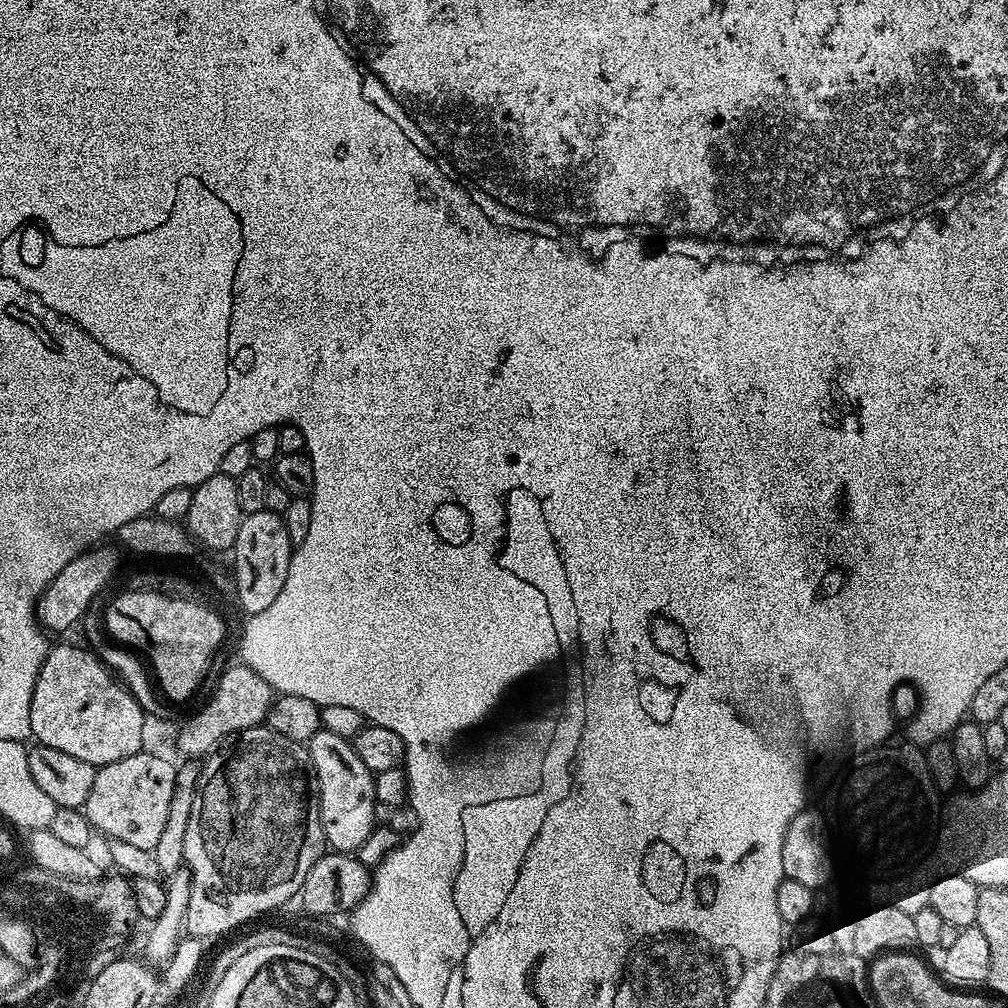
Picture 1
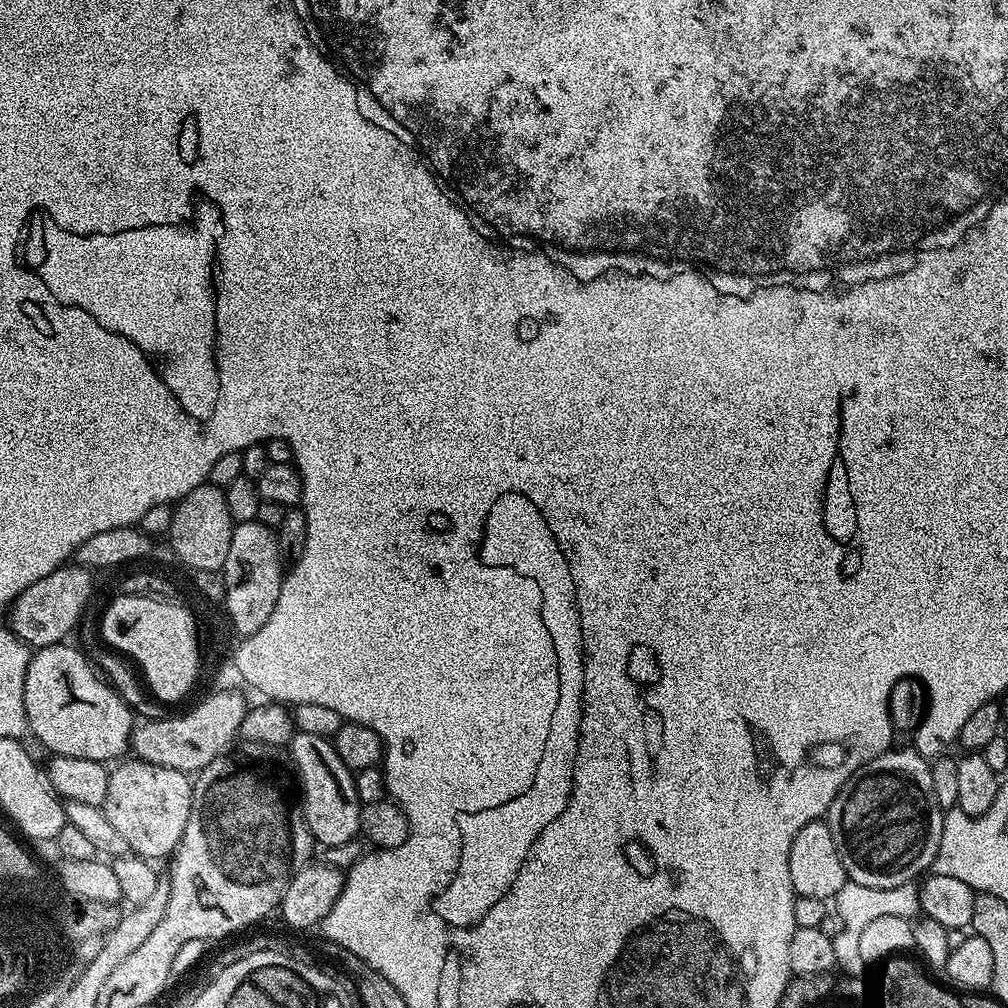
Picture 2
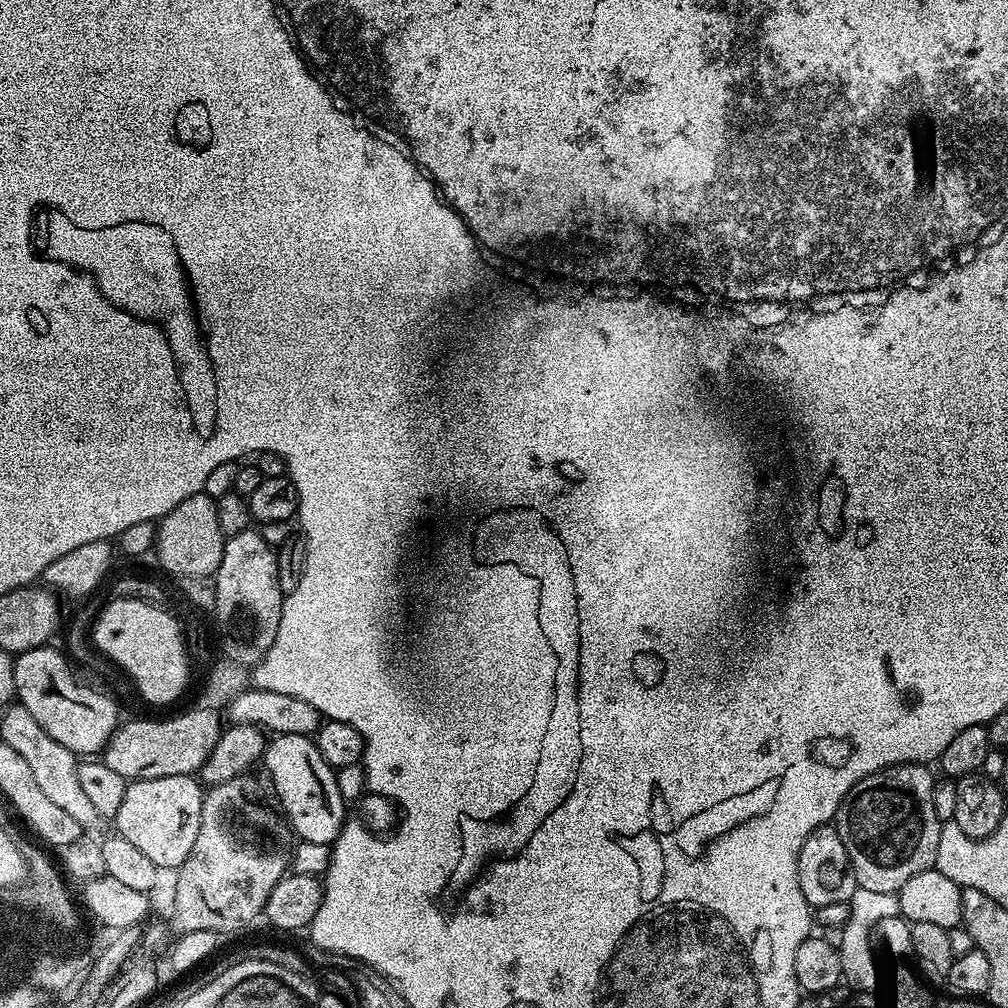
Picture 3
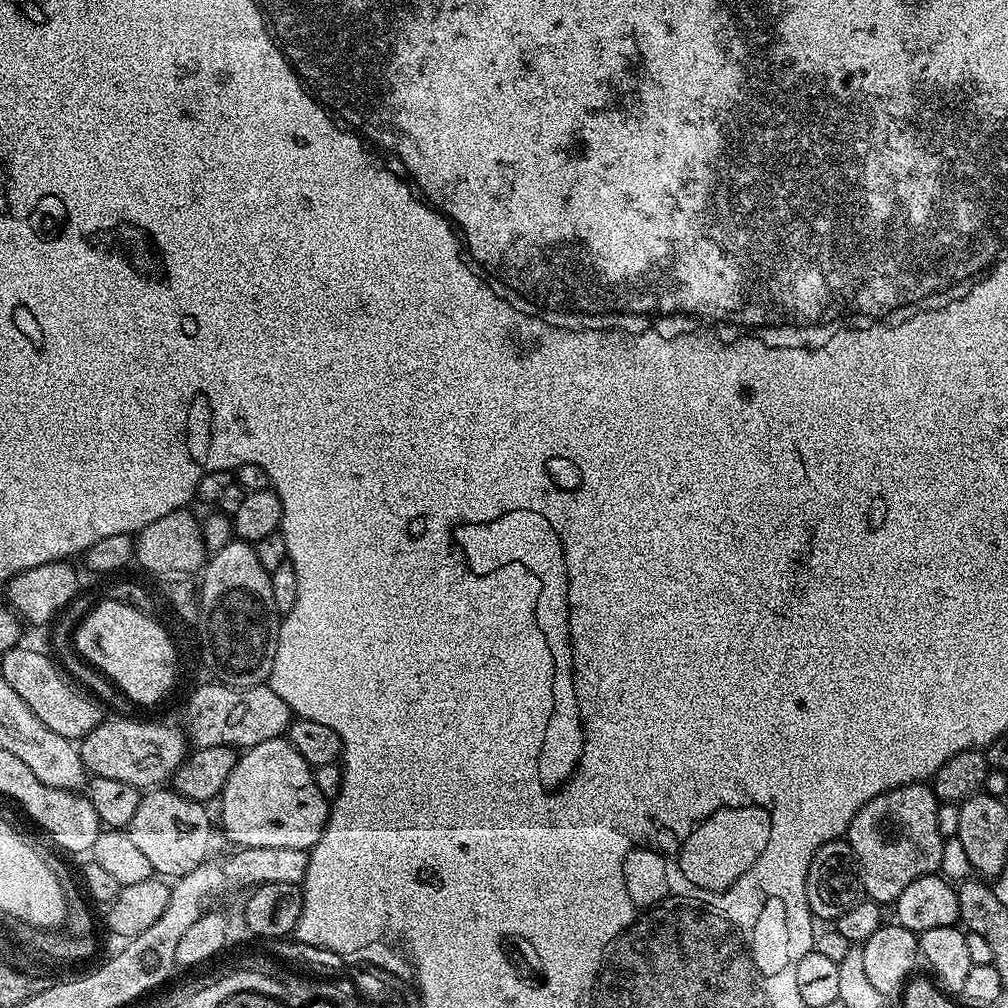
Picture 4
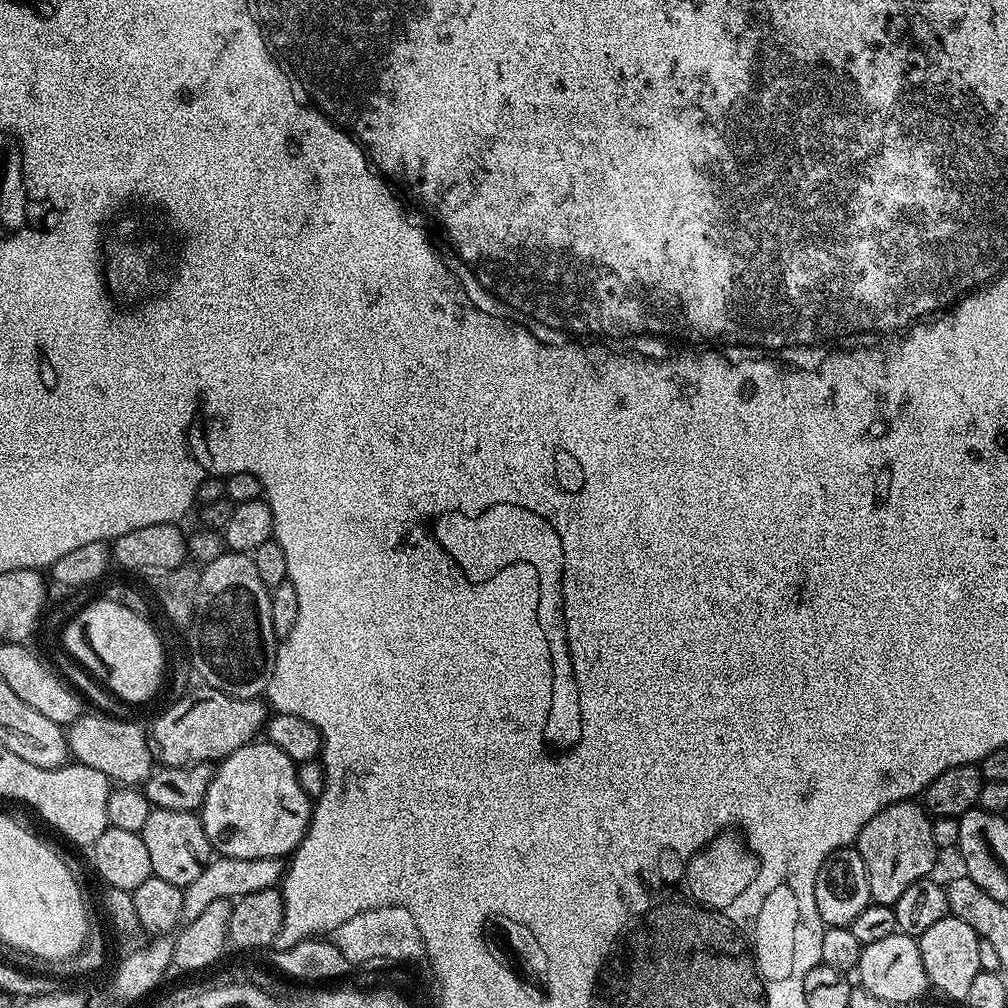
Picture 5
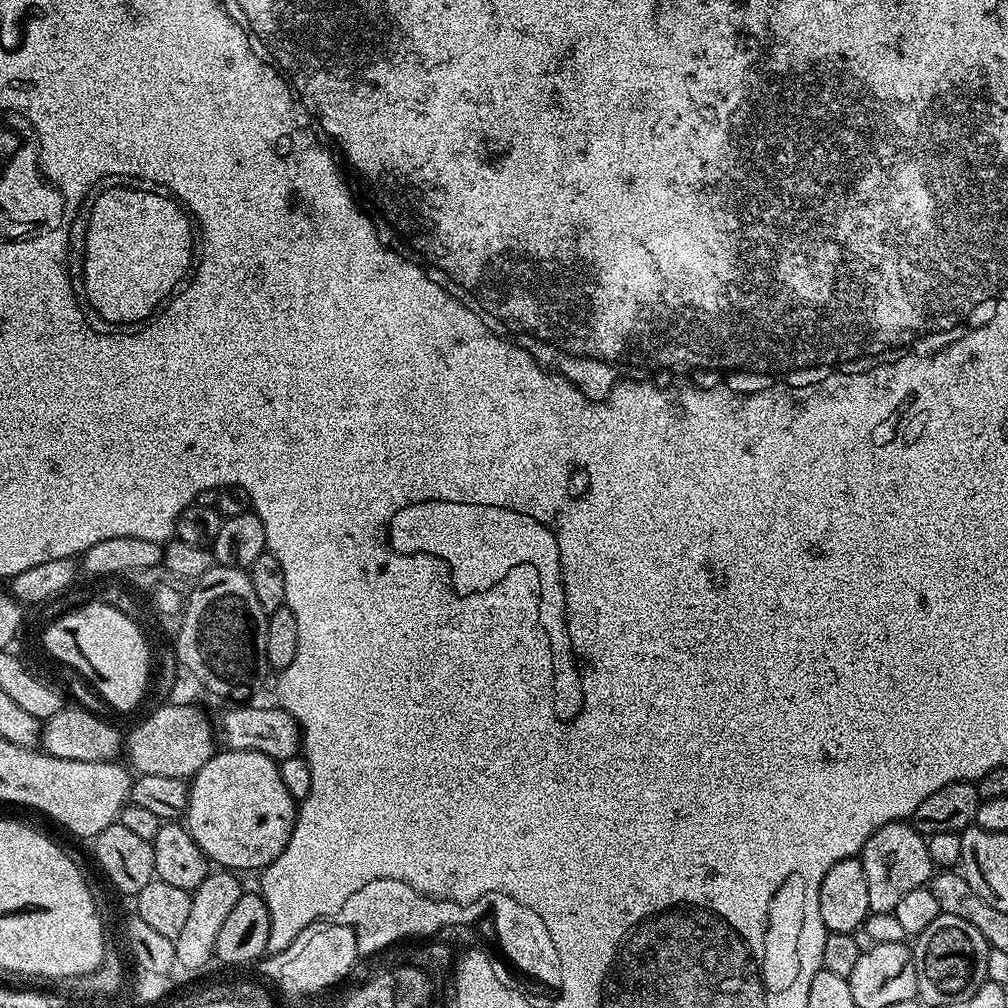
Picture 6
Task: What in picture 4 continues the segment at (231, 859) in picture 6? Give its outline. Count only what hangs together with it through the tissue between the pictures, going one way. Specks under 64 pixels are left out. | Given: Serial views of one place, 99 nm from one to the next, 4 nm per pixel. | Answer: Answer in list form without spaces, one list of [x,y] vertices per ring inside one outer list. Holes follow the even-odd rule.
[[[287,738],[279,740],[271,740],[270,742],[258,742],[258,746],[243,749],[237,755],[234,770],[230,770],[230,774],[226,778],[226,786],[221,790],[218,797],[218,805],[220,804],[220,820],[218,816],[218,824],[224,827],[224,832],[236,846],[241,848],[261,848],[262,846],[294,846],[295,848],[307,848],[311,850],[318,842],[318,838],[322,838],[322,830],[328,821],[328,810],[330,807],[329,797],[324,796],[322,790],[318,790],[318,782],[316,781],[316,773],[312,765],[306,762],[306,758],[302,758],[302,754],[298,754],[298,750],[294,750],[294,746]]]

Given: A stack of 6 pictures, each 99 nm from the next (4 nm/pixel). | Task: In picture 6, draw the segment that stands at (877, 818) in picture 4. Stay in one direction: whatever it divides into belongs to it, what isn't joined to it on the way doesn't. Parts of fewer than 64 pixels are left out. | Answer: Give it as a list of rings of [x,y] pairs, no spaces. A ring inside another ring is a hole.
[[[897,822],[882,826],[873,834],[858,859],[866,870],[866,890],[870,893],[869,912],[895,912],[905,894],[923,888],[934,875],[928,841],[908,822]]]

